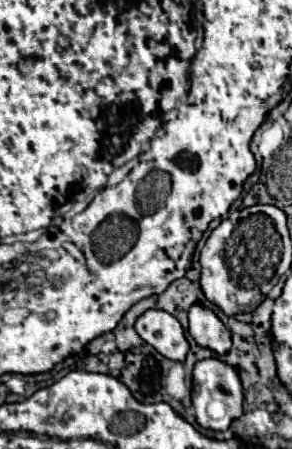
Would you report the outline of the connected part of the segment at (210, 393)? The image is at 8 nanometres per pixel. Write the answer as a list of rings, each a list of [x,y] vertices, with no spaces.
[[[201,360],[193,368],[193,390],[191,400],[195,408],[195,420],[199,426],[209,430],[227,430],[233,420],[243,416],[243,386],[239,380],[239,372],[233,366],[227,366],[221,360]]]

